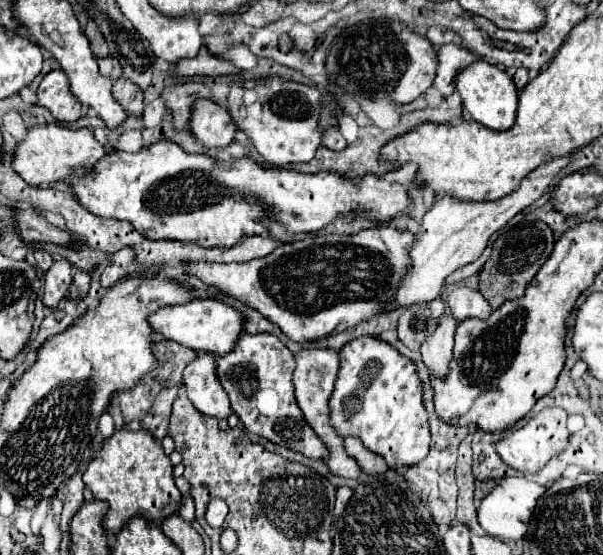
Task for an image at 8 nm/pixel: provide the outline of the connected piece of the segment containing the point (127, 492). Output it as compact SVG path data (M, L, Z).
M143 428L115 430L113 436L103 442L97 458L91 460L83 472L83 482L97 500L109 504L109 510L103 516L103 526L113 534L119 532L131 516L163 520L165 516L179 512L181 492L175 486L173 464L153 434Z

